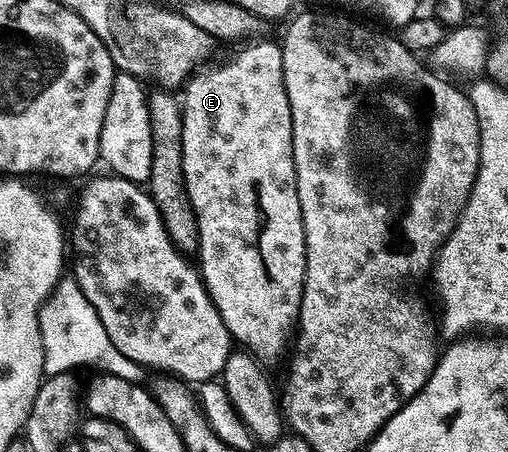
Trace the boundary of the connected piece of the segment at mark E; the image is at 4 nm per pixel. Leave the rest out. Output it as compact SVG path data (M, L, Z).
M263 38L250 42L241 49L239 56L231 58L227 64L214 68L211 72L202 70L185 85L180 96L182 106L182 153L184 154L184 182L188 190L188 198L192 202L192 210L196 214L196 222L200 230L197 255L202 256L200 265L201 280L206 286L207 294L219 311L224 326L231 337L238 340L243 349L254 356L259 362L278 360L287 355L296 332L302 291L306 281L306 235L304 222L300 214L300 198L296 186L296 166L294 165L294 147L292 146L292 110L288 106L288 94L284 86L282 73L282 49L273 39Z

